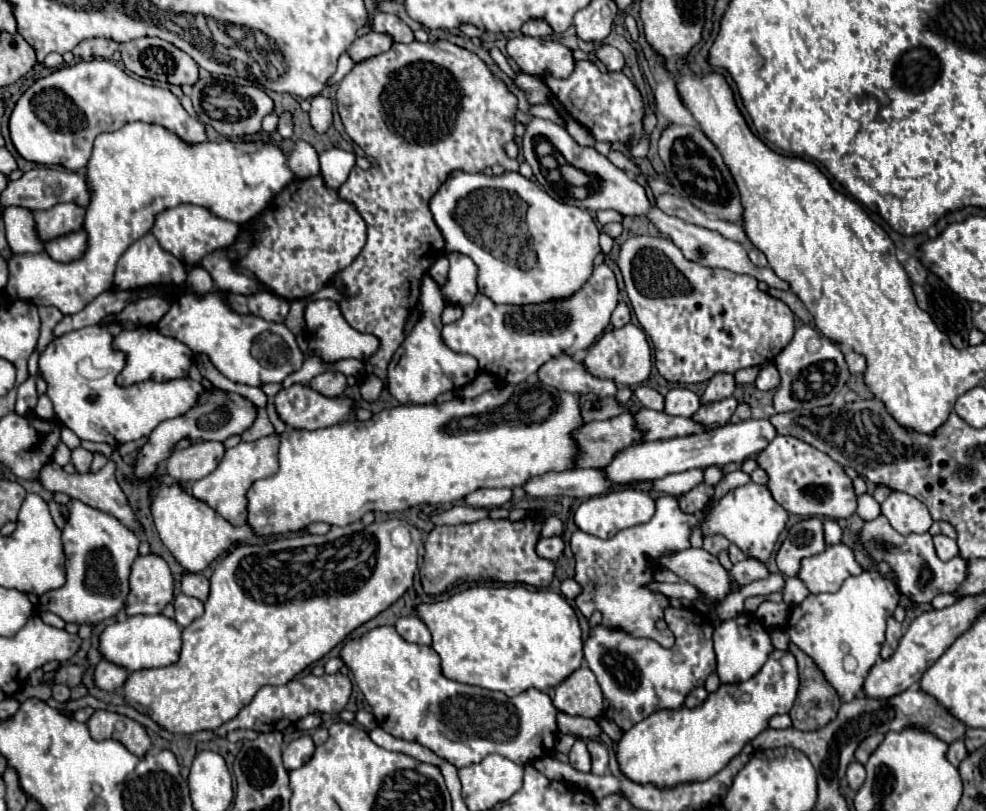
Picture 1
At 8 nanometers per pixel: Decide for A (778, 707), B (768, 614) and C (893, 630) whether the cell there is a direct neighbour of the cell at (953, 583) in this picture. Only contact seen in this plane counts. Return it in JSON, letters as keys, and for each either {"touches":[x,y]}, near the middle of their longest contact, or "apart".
{"A":"apart","B":"apart","C":"apart"}

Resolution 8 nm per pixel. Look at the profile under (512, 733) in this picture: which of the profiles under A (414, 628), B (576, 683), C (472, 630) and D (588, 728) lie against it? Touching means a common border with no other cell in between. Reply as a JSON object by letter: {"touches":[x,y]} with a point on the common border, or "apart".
{"A":{"touches":[408,641]},"B":{"touches":[552,703]},"C":{"touches":[479,685]},"D":{"touches":[557,723]}}

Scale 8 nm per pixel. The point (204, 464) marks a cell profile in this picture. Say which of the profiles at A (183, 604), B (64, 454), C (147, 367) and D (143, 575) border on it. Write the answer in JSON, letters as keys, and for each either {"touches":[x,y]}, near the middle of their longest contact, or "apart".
{"A":"apart","B":"apart","C":"apart","D":"apart"}

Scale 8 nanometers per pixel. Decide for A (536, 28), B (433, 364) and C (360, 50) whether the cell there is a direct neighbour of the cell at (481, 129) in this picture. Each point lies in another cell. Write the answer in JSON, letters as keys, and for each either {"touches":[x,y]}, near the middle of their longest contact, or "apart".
{"A":"apart","B":{"touches":[391,359]},"C":{"touches":[374,56]}}

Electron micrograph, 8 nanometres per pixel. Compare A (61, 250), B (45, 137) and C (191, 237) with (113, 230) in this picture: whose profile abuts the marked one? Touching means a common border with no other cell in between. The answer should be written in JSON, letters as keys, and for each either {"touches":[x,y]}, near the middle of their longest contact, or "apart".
{"A":{"touches":[74,258]},"B":{"touches":[147,122]},"C":{"touches":[196,205]}}

